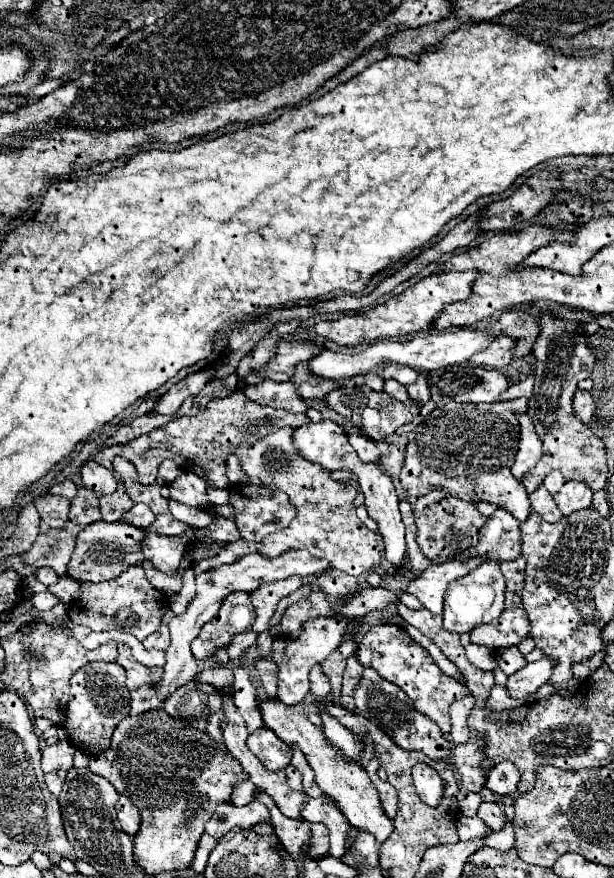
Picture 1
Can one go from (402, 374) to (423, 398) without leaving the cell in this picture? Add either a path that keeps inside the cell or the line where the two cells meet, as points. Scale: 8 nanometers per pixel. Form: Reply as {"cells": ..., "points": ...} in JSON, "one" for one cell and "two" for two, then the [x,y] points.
{"cells":"two","points":[[407,388],[410,385],[416,383],[416,381],[421,377],[422,373]]}

